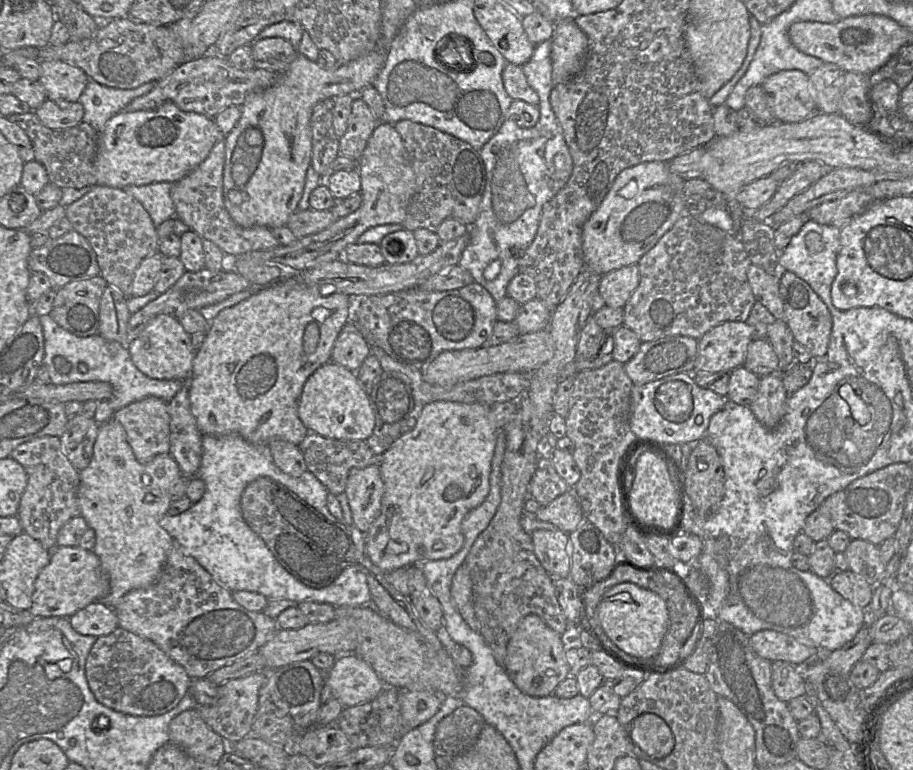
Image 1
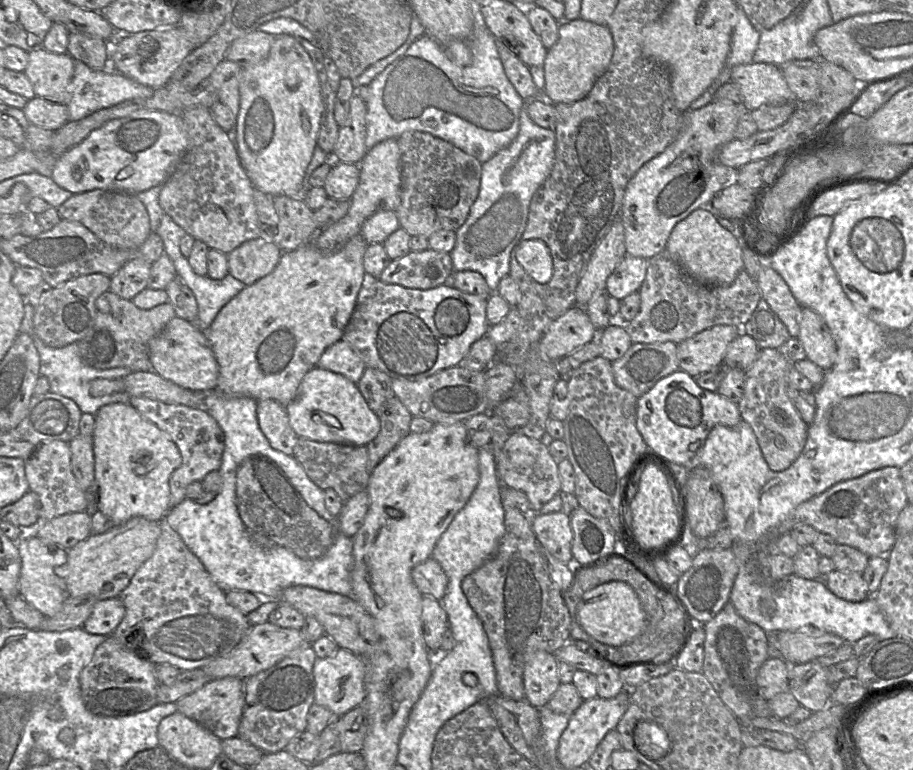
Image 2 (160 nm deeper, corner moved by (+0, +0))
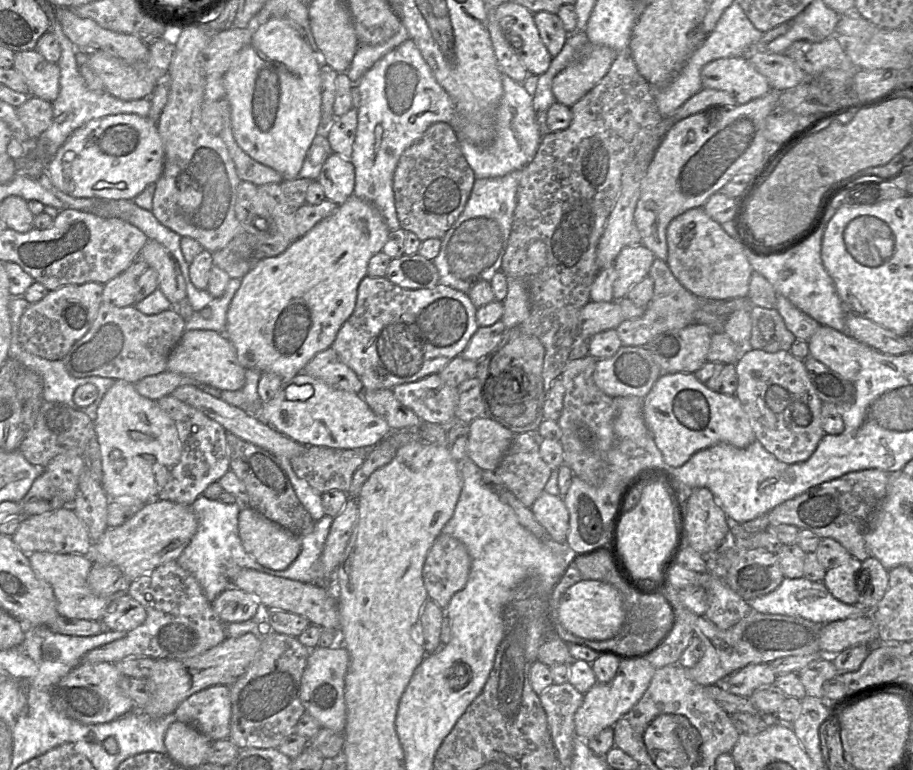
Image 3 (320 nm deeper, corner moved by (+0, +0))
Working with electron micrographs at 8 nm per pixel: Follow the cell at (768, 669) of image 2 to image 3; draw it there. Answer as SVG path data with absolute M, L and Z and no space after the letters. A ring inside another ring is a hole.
M769 663L750 664L716 685L732 694L749 698L758 687L774 684L776 677Z

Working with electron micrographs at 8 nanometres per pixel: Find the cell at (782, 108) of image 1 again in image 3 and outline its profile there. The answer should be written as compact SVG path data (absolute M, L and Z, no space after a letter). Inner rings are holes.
M728 57L707 63L701 71L702 86L730 93L736 103L746 104L772 88L746 57Z

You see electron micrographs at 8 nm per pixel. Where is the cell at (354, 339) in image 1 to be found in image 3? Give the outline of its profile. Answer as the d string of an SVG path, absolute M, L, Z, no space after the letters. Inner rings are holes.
M332 347L317 353L305 365L302 372L318 378L338 390L357 394L362 394L364 391L357 374L340 360Z

